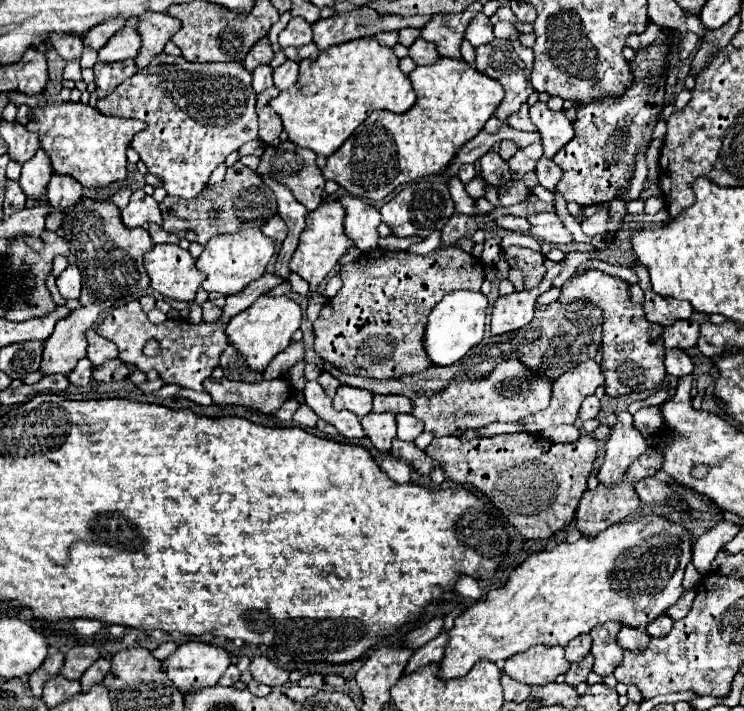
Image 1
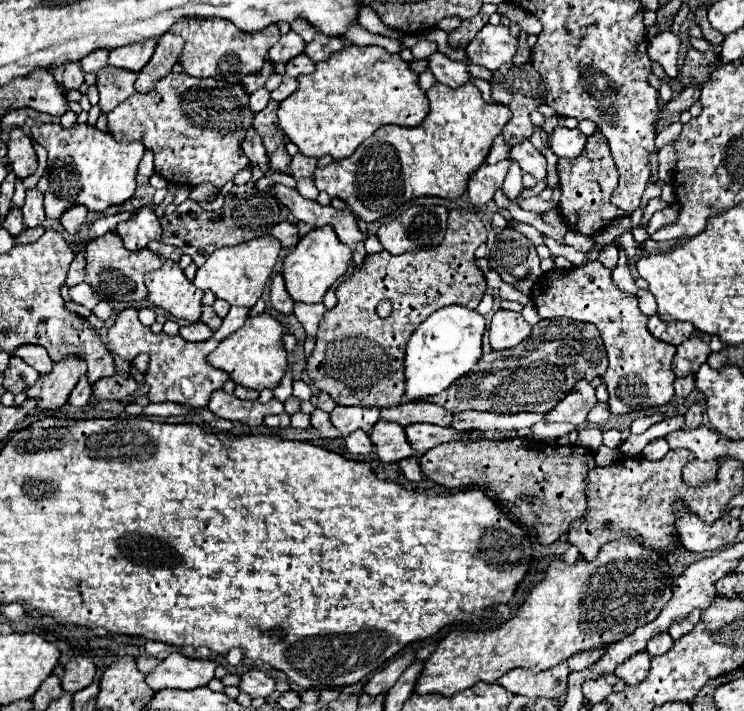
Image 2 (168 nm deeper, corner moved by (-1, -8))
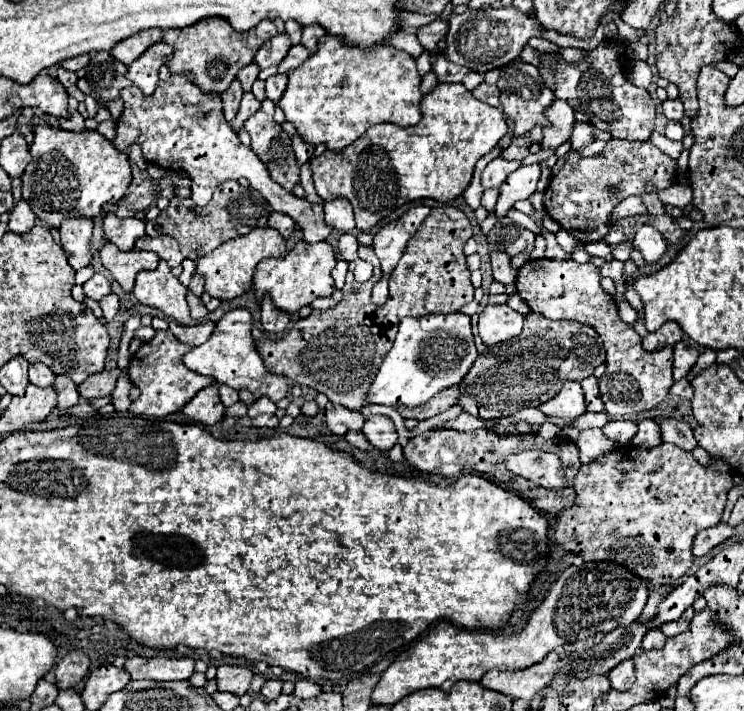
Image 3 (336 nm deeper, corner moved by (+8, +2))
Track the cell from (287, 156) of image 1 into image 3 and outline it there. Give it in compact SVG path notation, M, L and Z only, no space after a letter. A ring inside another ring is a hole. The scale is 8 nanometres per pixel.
M298 134L292 138L292 146L294 146L294 154L296 154L300 166L302 166L304 162L308 162L308 160L312 158L312 154L314 154L314 146L308 144L308 142L306 142L302 136L298 136Z

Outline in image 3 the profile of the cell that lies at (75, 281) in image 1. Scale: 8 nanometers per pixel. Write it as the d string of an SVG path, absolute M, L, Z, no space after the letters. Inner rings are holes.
M94 274L94 278L90 278L82 288L84 288L88 298L100 302L104 296L110 294L110 280L102 274Z

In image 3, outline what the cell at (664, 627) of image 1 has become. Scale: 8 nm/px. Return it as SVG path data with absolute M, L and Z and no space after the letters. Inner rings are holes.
M656 628L656 630L650 630L644 640L642 640L642 648L644 650L652 650L652 648L662 648L666 642L666 636Z

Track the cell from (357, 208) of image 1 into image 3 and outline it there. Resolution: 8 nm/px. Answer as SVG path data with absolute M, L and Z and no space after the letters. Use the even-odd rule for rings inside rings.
M174 74L166 82L160 82L152 96L144 96L138 86L122 90L120 96L124 98L124 112L116 122L114 146L124 152L136 142L150 164L158 164L168 170L186 170L192 182L192 200L198 206L206 206L210 202L214 188L220 182L246 178L276 212L288 214L302 228L306 242L322 242L332 232L332 228L324 224L322 206L296 198L270 180L266 166L256 158L252 148L240 142L238 134L226 122L220 96L204 94L182 74Z

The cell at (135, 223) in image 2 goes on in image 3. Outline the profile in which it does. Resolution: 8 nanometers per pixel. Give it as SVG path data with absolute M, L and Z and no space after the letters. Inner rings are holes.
M112 212L104 218L104 238L120 250L132 250L138 238L144 238L144 220L118 218Z

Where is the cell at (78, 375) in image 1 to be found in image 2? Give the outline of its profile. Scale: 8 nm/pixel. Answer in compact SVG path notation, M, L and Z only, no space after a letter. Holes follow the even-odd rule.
M81 376L79 382L77 382L77 386L73 388L73 392L69 396L69 402L73 406L83 406L83 404L87 404L89 396L91 396L91 384L89 384L89 380L85 376Z

